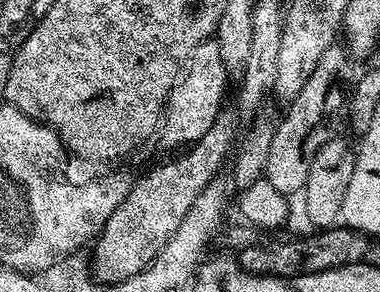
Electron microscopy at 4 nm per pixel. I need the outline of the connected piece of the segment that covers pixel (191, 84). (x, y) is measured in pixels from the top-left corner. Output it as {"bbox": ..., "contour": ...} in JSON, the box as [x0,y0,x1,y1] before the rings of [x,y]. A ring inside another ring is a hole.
{"bbox":[162,40,230,147],"contour":[[[212,40],[197,48],[196,55],[192,58],[192,67],[187,70],[188,67],[183,71],[182,80],[172,87],[162,115],[164,142],[168,146],[187,147],[210,132],[210,124],[214,124],[222,109],[223,102],[220,101],[224,98],[224,81],[229,81],[230,78],[228,71],[224,69],[224,58],[220,55],[219,45]]]}

